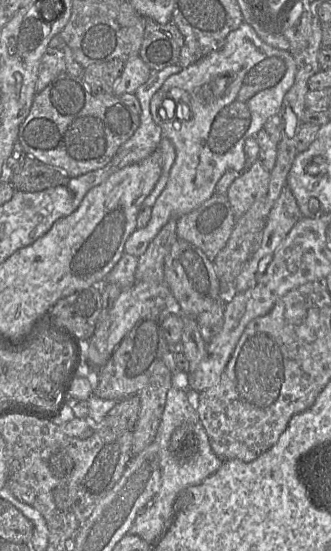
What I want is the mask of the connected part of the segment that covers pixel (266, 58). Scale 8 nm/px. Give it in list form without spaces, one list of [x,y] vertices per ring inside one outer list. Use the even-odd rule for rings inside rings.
[[[242,22],[236,30],[228,34],[221,48],[212,51],[196,63],[183,68],[179,73],[173,74],[165,80],[162,87],[153,95],[150,109],[153,120],[162,129],[163,137],[168,138],[174,144],[176,159],[167,185],[152,207],[149,223],[143,228],[136,229],[129,236],[124,246],[125,253],[139,258],[171,217],[181,217],[190,213],[215,193],[216,184],[226,170],[242,171],[244,169],[245,140],[250,136],[255,137],[269,118],[279,115],[283,98],[293,85],[295,75],[296,63],[291,53],[269,46],[261,40],[251,25]],[[173,88],[184,89],[190,96],[190,118],[182,119],[180,123],[162,121],[167,115],[162,104],[165,99],[172,99],[170,91]]]

